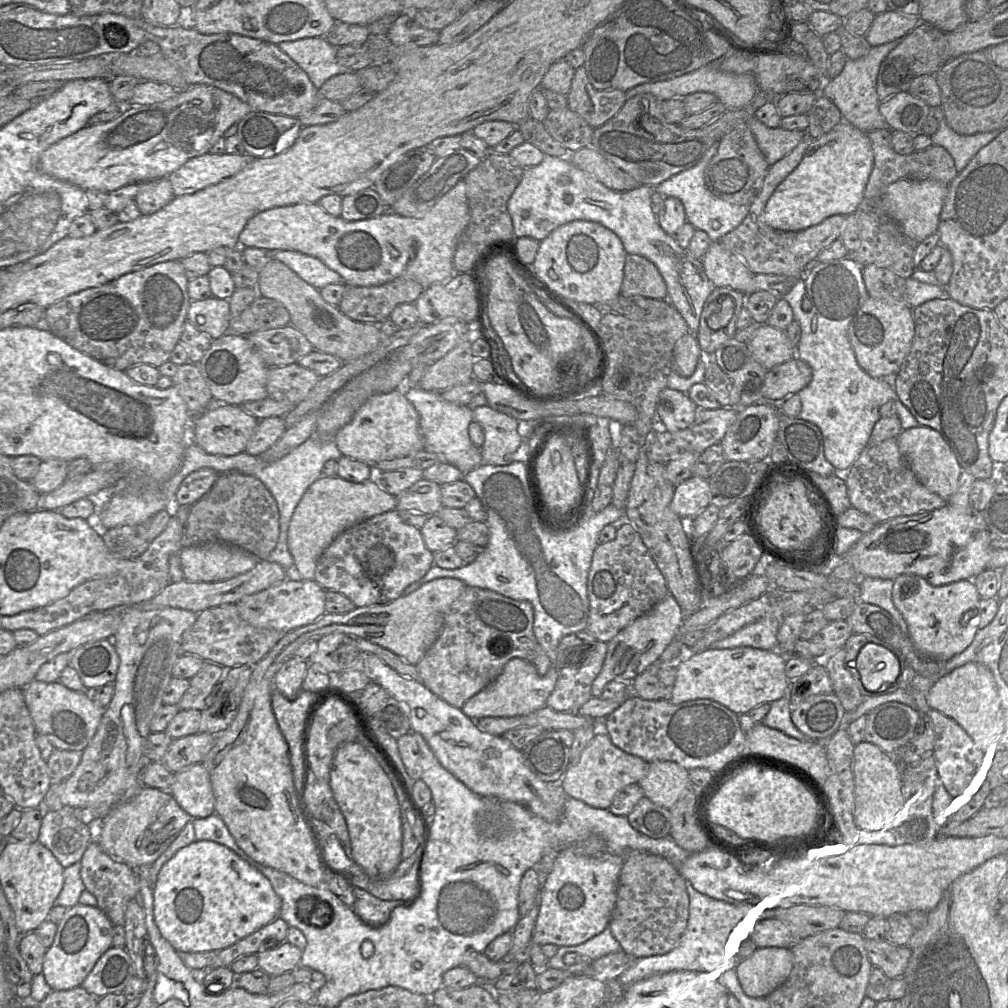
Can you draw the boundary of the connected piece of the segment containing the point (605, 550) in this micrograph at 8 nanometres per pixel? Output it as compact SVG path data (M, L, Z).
M623 519L615 539L599 543L594 550L587 579L589 615L586 630L597 641L608 643L619 631L651 610L668 593L665 578L639 533L627 519Z

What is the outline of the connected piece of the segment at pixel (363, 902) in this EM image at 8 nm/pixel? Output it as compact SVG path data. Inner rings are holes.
M353 886L353 893L355 896L353 910L364 923L372 927L381 927L386 924L396 907L408 906L406 902L379 899L356 886Z

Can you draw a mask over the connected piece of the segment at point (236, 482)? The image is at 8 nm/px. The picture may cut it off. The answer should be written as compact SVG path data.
M226 471L218 475L204 497L189 507L181 544L188 548L224 543L252 553L259 561L267 561L279 532L278 506L266 486L254 476Z

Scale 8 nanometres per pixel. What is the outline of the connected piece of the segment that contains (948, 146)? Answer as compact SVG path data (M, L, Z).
M931 107L938 121L937 131L930 136L934 145L944 147L952 156L957 172L961 172L977 152L995 139L1001 130L962 135L953 131L947 124L941 107Z

